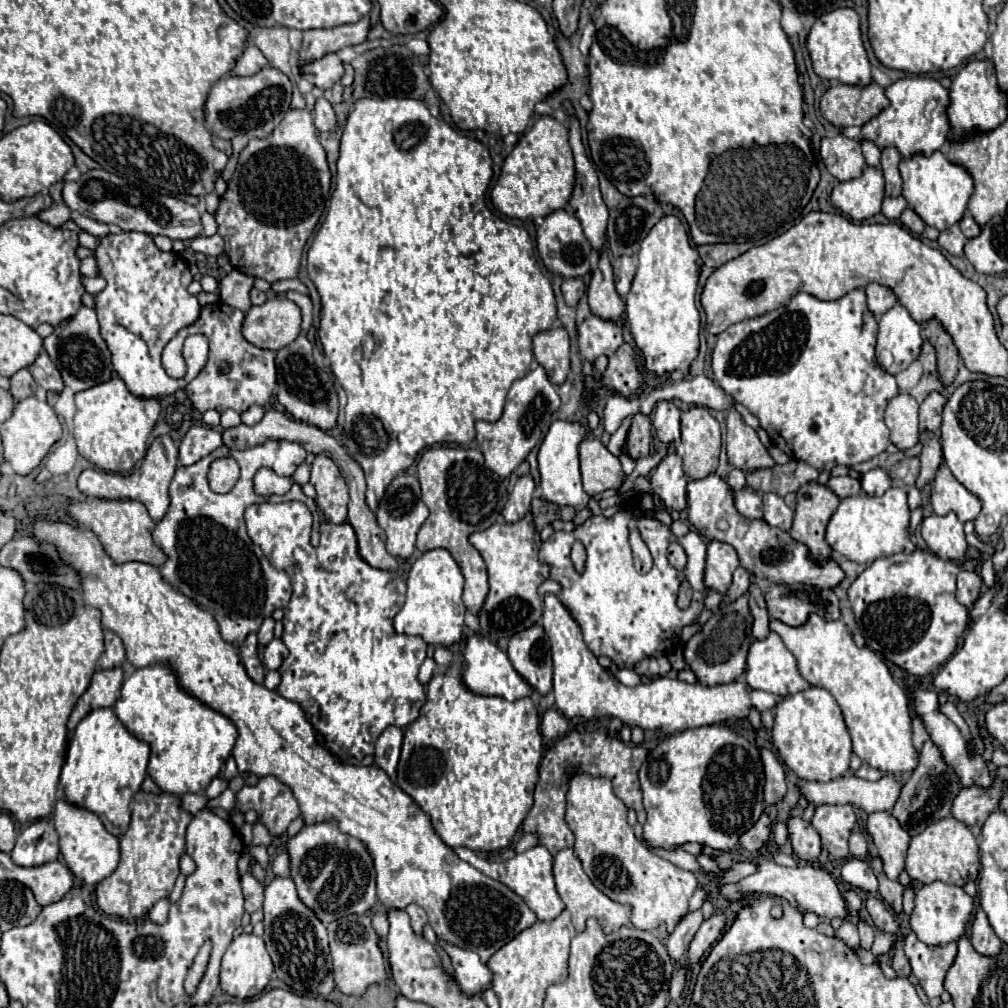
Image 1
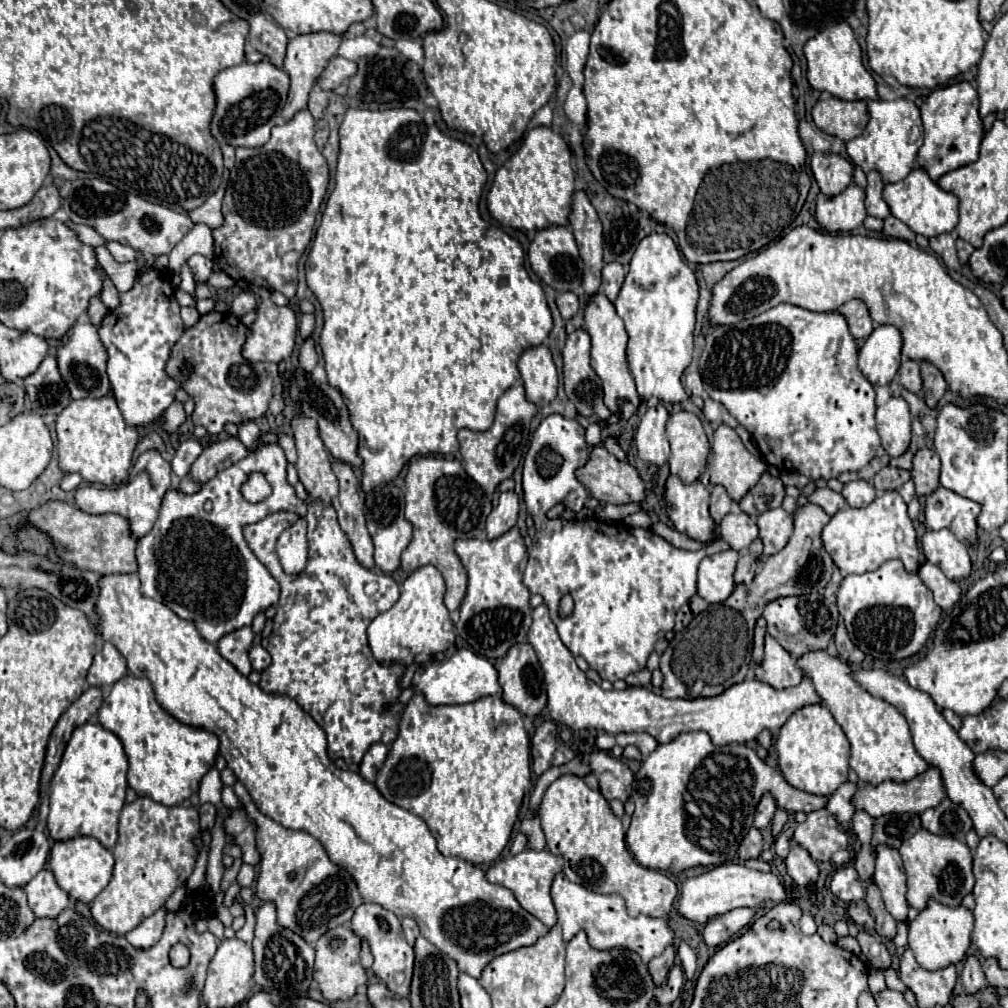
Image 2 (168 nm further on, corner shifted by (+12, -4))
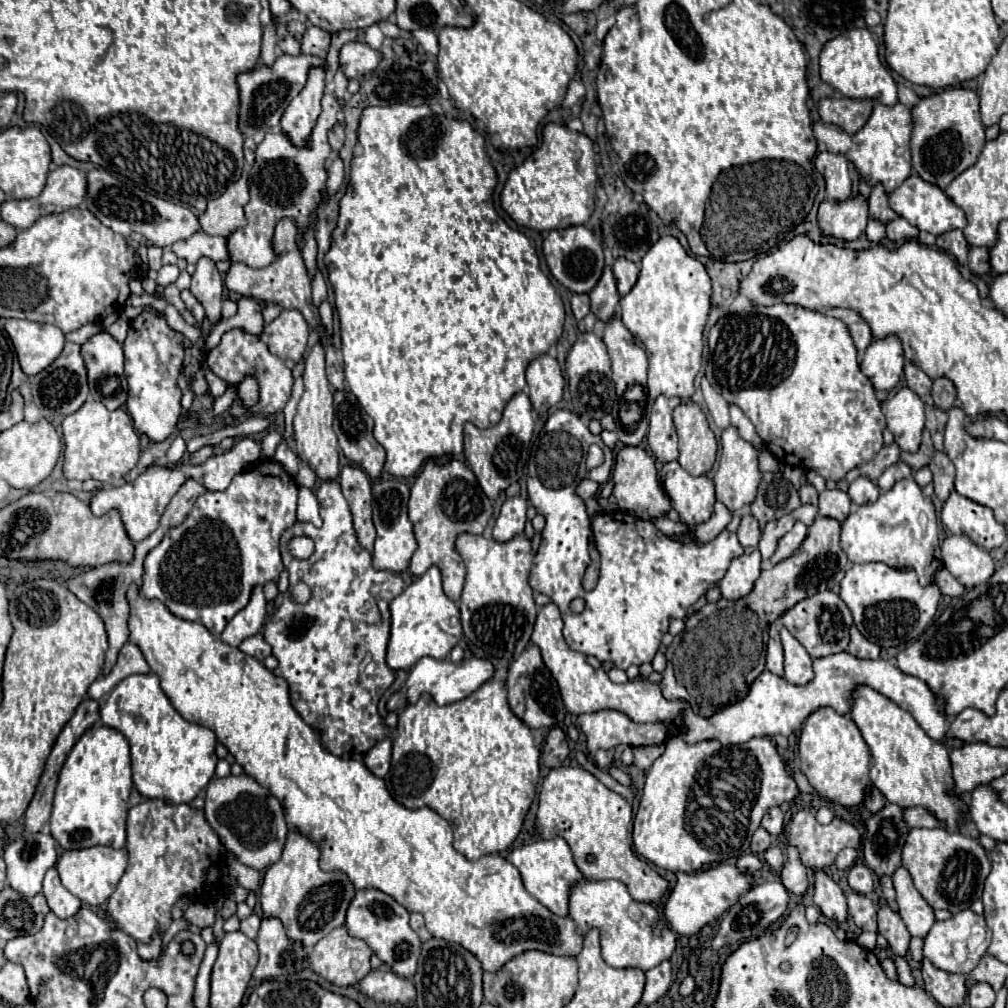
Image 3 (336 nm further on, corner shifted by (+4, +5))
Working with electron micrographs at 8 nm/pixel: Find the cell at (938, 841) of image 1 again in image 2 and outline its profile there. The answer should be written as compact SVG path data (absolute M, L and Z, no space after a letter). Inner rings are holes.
M920 828L912 838L904 840L898 848L906 874L908 874L908 904L916 910L926 908L932 900L938 900L946 906L960 906L962 898L974 888L972 874L972 854L970 848L956 838L942 838Z

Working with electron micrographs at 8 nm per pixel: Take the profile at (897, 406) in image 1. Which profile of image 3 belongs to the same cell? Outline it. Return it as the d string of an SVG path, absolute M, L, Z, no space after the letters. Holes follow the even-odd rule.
M904 387L892 399L888 399L882 409L888 431L894 435L894 441L900 445L900 449L910 453L918 451L924 429L924 403L920 397Z

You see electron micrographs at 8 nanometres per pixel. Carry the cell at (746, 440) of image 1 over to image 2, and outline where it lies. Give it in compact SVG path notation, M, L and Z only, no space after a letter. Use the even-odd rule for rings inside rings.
M720 426L713 434L711 450L707 461L707 468L710 473L710 484L720 484L726 488L728 496L736 502L742 500L742 496L760 480L760 474L766 470L766 462L754 454L750 454L734 428L730 426Z

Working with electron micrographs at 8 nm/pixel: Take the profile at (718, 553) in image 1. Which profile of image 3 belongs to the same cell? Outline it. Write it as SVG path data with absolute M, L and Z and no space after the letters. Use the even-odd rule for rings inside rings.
M754 549L752 553L744 553L740 557L734 557L730 567L726 569L726 575L720 579L718 589L724 595L724 599L740 599L742 595L748 595L752 591L752 585L758 579L760 571L762 571L762 565L760 565L758 549Z

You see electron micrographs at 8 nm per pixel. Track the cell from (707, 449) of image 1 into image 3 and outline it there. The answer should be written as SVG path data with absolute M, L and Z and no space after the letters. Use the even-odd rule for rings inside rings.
M682 403L674 409L674 425L678 433L678 463L690 475L704 475L716 459L716 437L708 425L704 411L696 403Z

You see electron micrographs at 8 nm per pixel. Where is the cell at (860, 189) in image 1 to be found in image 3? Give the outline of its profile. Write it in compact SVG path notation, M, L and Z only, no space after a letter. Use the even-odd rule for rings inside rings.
M852 195L846 201L824 199L818 209L818 223L826 235L852 241L864 229L868 221L868 199L864 195Z

